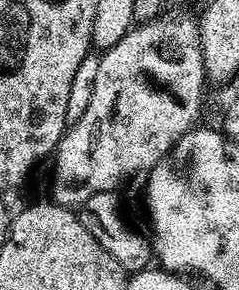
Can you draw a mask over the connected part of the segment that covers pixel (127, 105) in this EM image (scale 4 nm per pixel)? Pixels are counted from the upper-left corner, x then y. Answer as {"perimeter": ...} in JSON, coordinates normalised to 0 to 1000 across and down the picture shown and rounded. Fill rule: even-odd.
{"perimeter":[[[690,59],[569,86],[473,166],[427,176],[406,276],[389,276],[389,345],[372,345],[356,400],[268,448],[259,483],[222,521],[230,617],[213,628],[213,655],[238,707],[331,717],[372,676],[406,676],[406,662],[494,659],[515,614],[548,614],[594,586],[628,593],[728,510],[741,483],[820,431],[858,286],[824,76],[812,59]]]}

